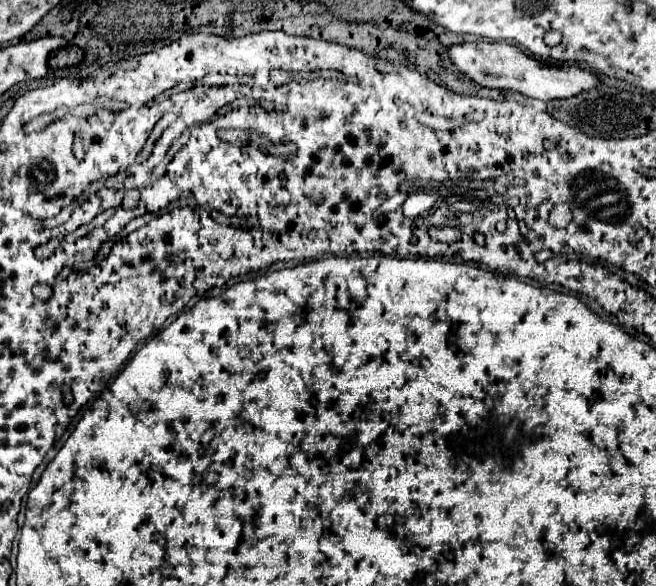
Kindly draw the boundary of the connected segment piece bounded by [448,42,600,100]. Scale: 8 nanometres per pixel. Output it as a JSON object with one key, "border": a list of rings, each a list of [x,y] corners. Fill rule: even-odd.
{"border":[[[474,42],[474,44],[456,44],[448,50],[452,62],[468,74],[476,84],[488,86],[488,88],[498,88],[498,90],[510,90],[524,94],[528,98],[538,98],[538,100],[554,100],[554,98],[570,98],[576,96],[584,90],[592,90],[600,84],[600,80],[588,72],[578,68],[576,64],[572,66],[546,66],[540,64],[536,58],[524,54],[520,48],[510,46],[510,44],[488,44],[488,42]]]}

